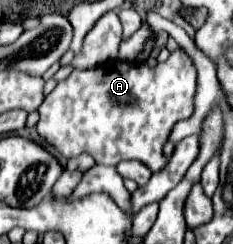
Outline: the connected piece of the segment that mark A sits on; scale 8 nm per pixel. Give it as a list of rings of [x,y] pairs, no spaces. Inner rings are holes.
[[[175,49],[167,61],[149,67],[147,63],[107,63],[89,71],[73,71],[61,81],[39,107],[39,135],[57,147],[67,159],[89,153],[97,165],[117,165],[127,159],[145,163],[151,173],[167,165],[163,145],[177,121],[193,115],[197,69],[185,49]]]

